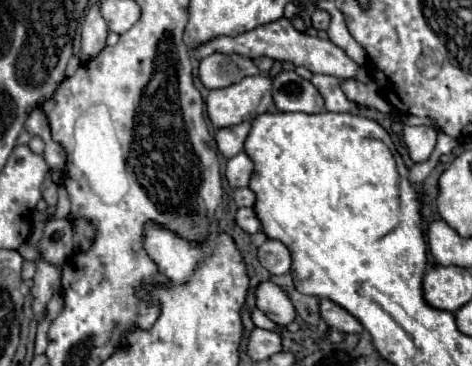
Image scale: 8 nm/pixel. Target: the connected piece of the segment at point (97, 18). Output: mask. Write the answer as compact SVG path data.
M98 3L88 9L84 25L82 25L82 49L80 49L80 61L88 61L96 57L106 47L106 35L108 27L98 11Z

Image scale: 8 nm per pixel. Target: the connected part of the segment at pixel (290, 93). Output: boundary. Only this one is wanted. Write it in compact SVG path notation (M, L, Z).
M282 71L276 75L274 103L278 111L300 111L310 115L324 111L324 99L318 89L294 71Z

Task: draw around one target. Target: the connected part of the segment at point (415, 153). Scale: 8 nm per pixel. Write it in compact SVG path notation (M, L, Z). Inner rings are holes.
M404 127L404 141L414 163L422 163L436 147L436 131L432 127Z

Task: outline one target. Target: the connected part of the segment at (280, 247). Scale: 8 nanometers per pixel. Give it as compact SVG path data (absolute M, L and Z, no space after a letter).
M266 239L260 245L258 259L272 275L284 275L290 271L290 265L292 265L288 247L276 239Z

